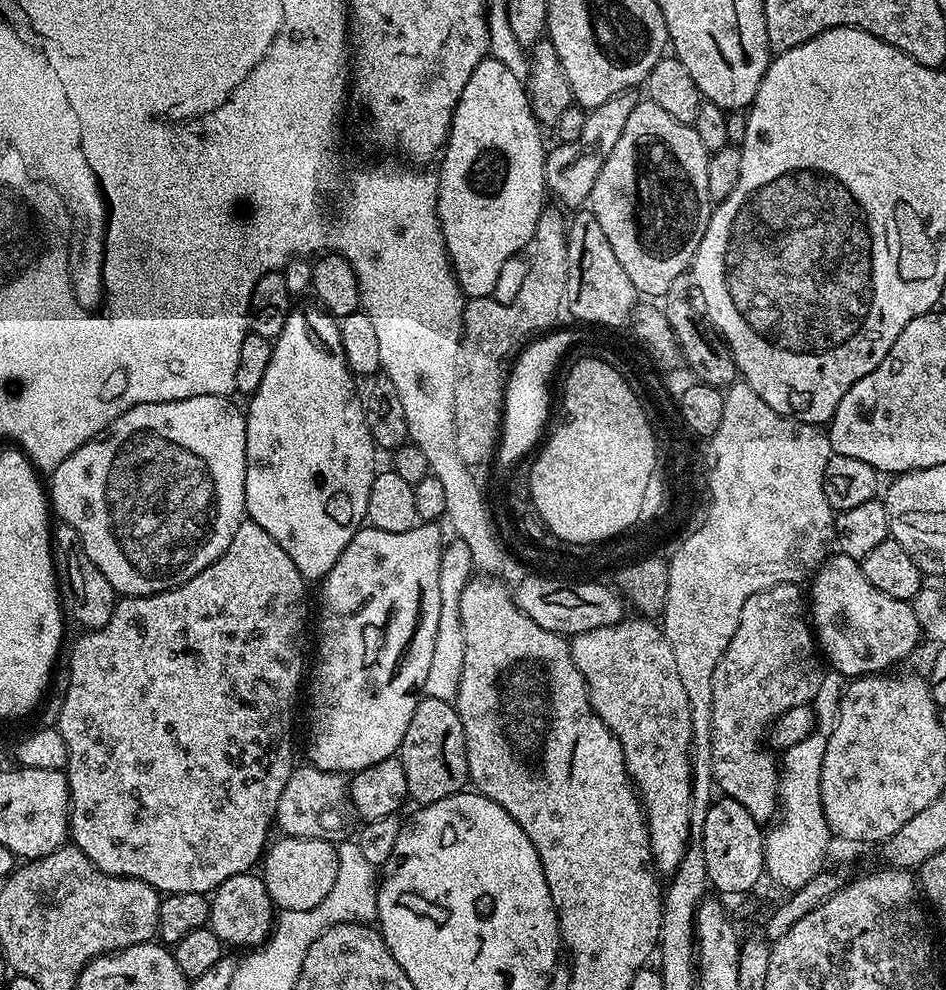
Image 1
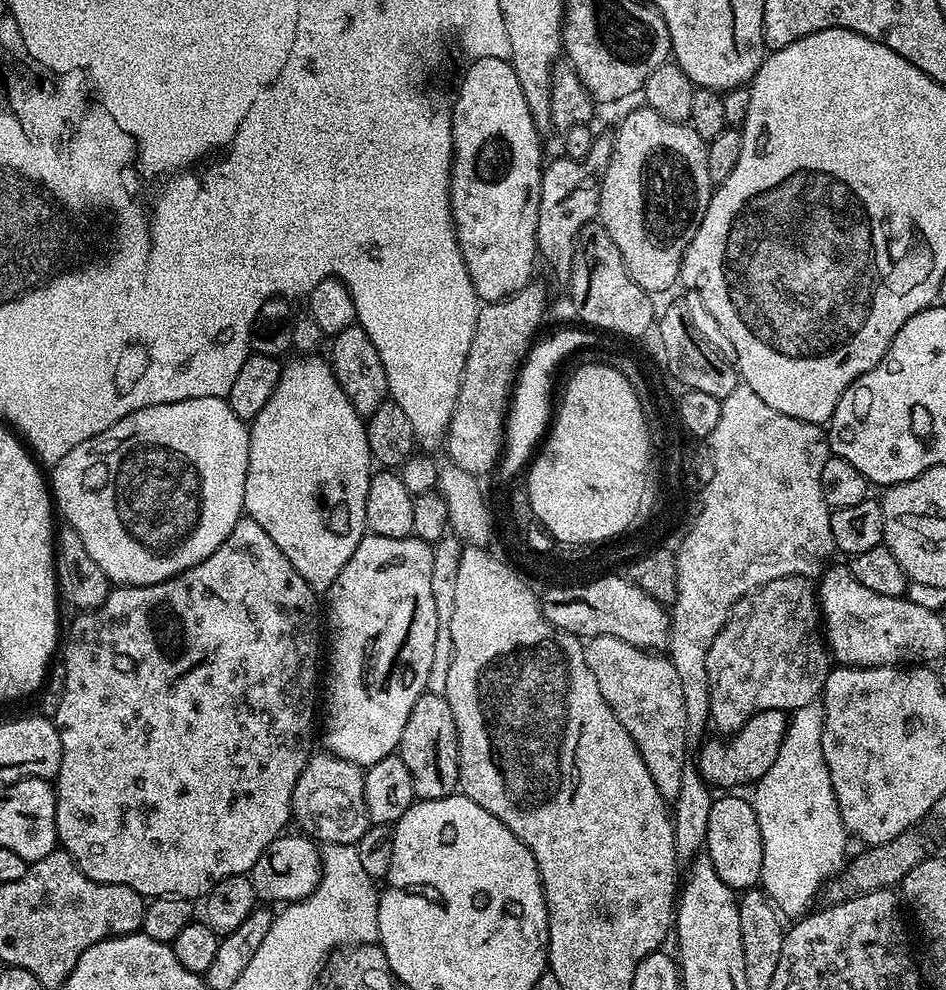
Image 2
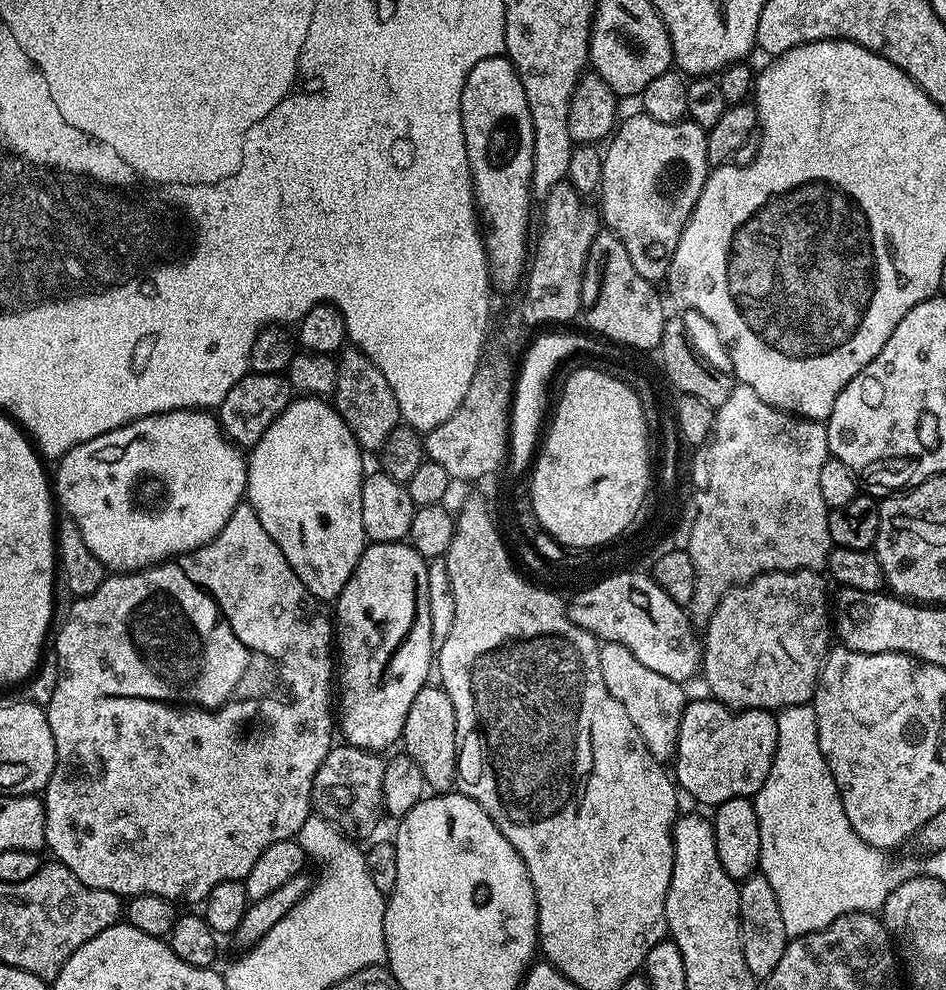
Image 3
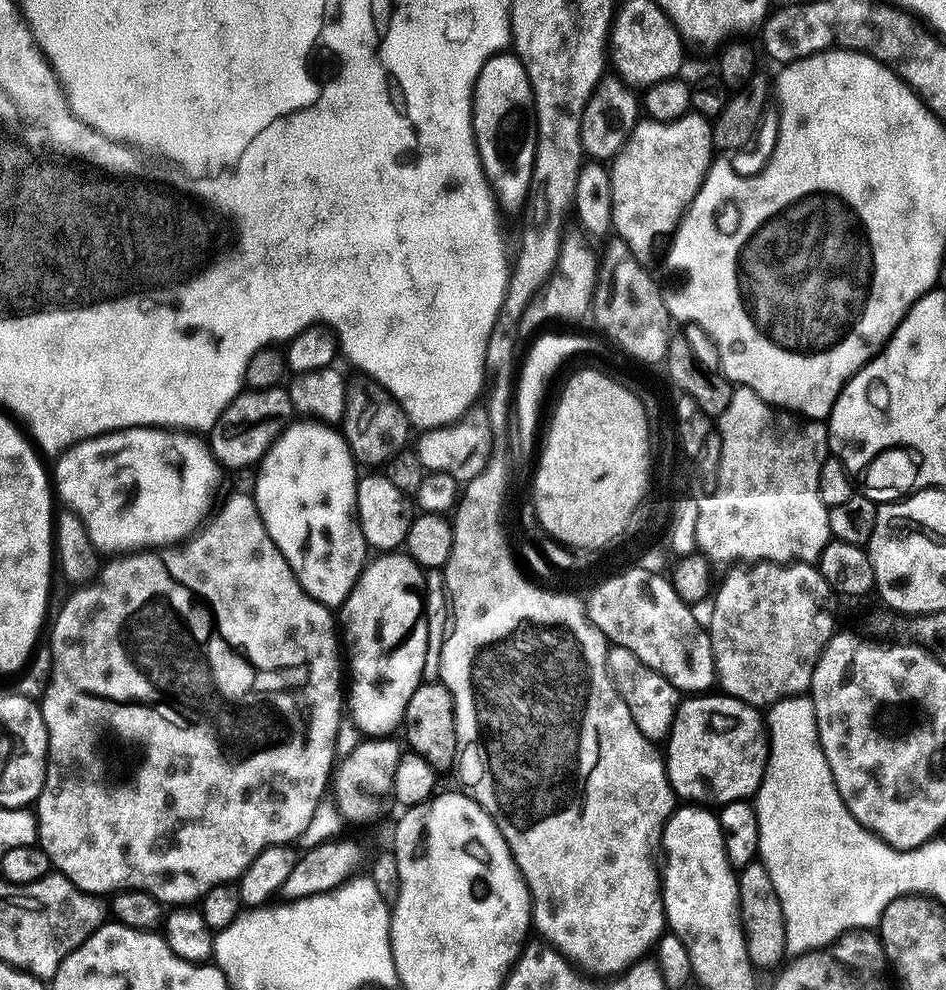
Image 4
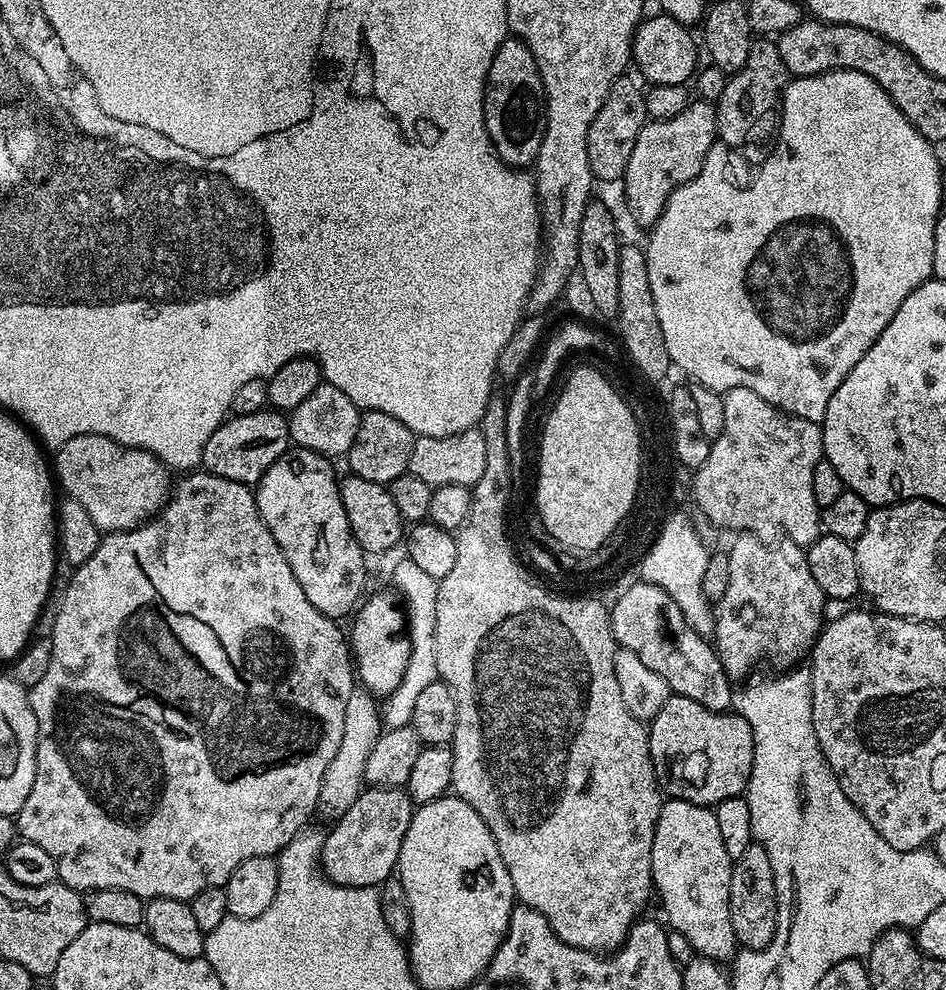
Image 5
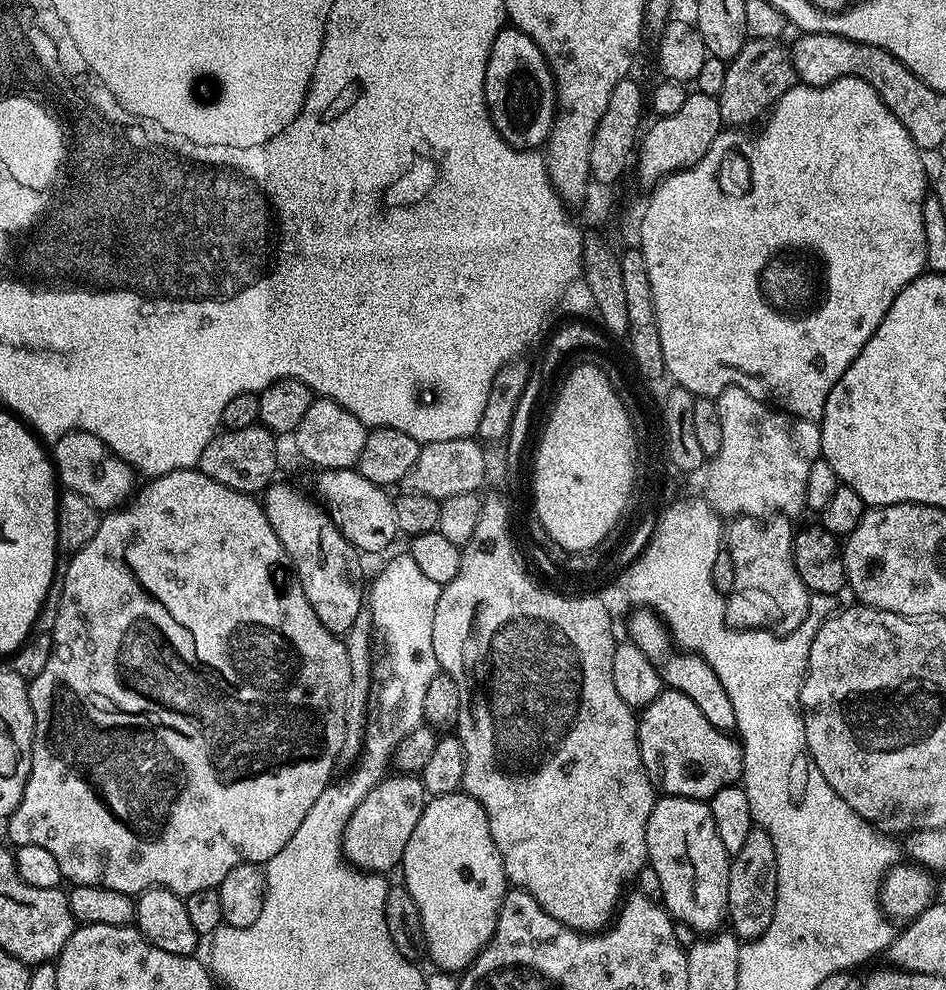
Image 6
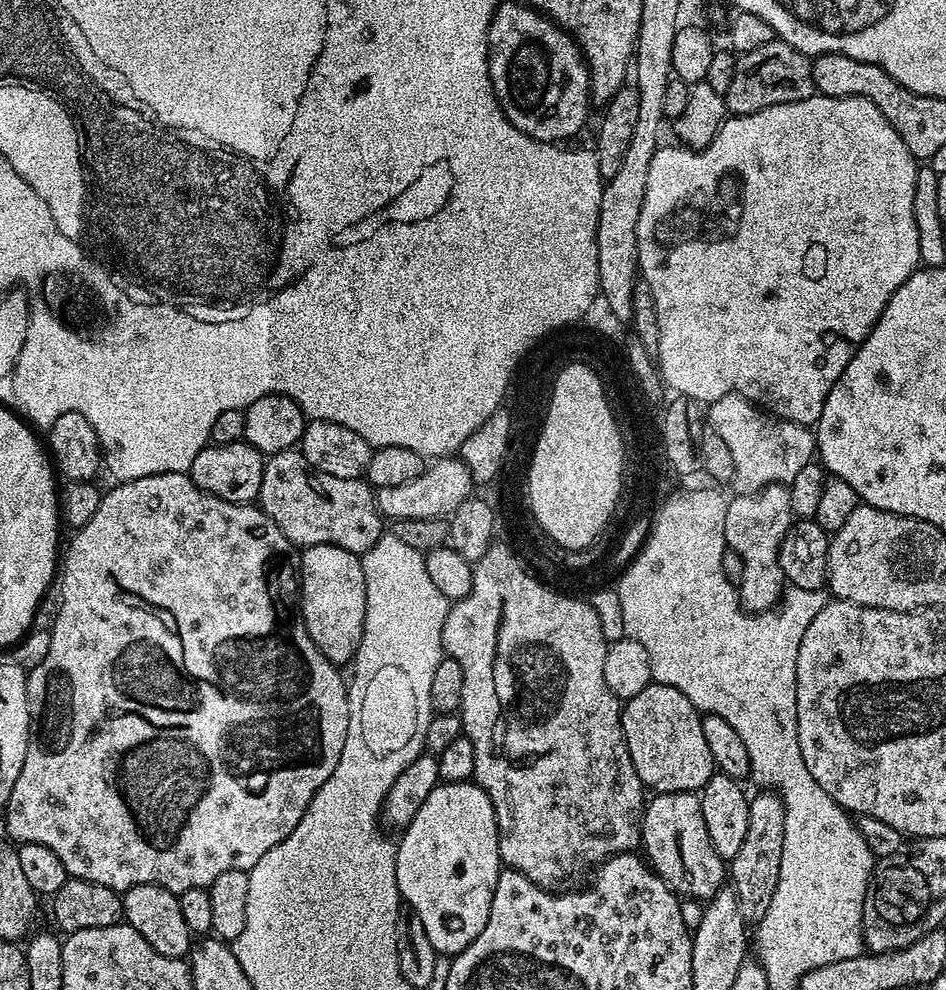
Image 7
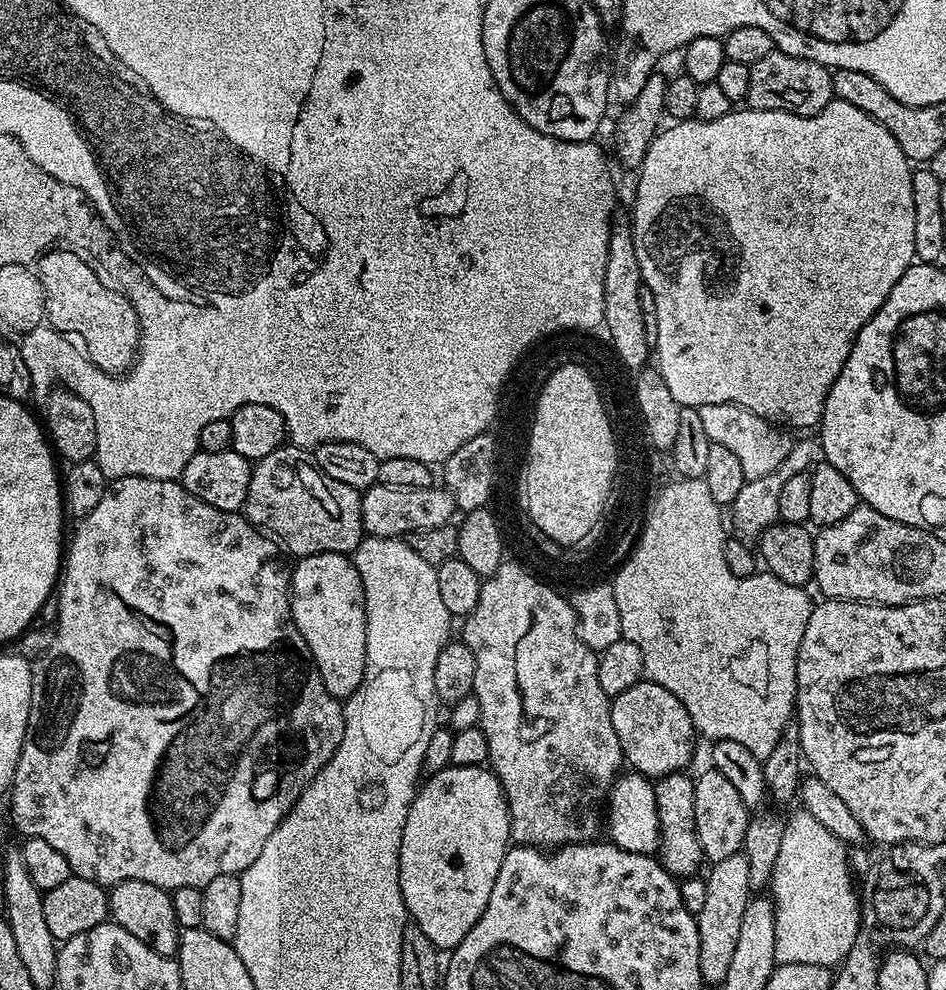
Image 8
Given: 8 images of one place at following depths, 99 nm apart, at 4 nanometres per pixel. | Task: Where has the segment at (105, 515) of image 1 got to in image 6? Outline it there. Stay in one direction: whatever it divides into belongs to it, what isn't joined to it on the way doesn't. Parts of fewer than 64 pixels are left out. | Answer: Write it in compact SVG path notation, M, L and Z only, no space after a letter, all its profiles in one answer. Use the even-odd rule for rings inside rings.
M67 432L61 440L55 441L54 467L59 483L69 492L82 494L90 503L101 510L112 510L123 505L133 495L133 469L122 466L121 461L112 458L106 445L94 432Z

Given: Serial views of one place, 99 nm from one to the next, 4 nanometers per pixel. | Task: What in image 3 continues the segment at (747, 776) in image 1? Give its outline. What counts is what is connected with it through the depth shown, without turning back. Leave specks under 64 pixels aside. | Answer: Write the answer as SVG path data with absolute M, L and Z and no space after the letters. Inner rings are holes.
M797 570L794 572L764 572L745 584L737 584L735 588L725 594L719 606L712 612L707 621L708 633L702 636L702 677L708 683L713 697L728 708L743 710L746 708L767 708L769 710L783 710L795 704L807 704L816 692L816 683L820 680L820 671L824 668L824 661L830 651L828 639L833 639L834 632L830 627L830 592L824 585L825 577L816 570Z

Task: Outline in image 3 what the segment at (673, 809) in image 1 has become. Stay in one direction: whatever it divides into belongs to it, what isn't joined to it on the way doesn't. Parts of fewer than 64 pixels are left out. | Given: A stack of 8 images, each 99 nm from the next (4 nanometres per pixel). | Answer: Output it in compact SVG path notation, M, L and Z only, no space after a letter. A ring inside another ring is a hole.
M600 644L600 665L602 666L602 678L606 678L606 690L626 706L626 714L630 714L630 722L642 734L650 754L661 762L668 762L676 755L678 746L678 726L682 722L682 714L686 697L682 689L681 681L662 678L658 670L650 670L650 666L642 666L630 650L621 644Z

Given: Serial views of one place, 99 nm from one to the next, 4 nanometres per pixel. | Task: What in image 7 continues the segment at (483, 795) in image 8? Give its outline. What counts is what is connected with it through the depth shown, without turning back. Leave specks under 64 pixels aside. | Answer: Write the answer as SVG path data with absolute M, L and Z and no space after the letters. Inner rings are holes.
M466 780L453 784L441 782L434 790L430 790L426 802L422 802L422 810L418 810L418 814L414 814L414 822L410 822L407 828L403 829L401 836L404 837L396 844L396 873L403 903L421 919L422 930L426 930L426 935L430 938L430 946L434 948L436 953L444 958L456 956L462 950L466 950L466 946L470 946L470 942L474 942L474 938L478 938L478 934L482 934L482 926L486 926L486 922L490 918L490 902L494 902L494 890L502 871L500 851L498 850L500 835L494 818L494 806L490 802L486 790L479 788L475 782Z

